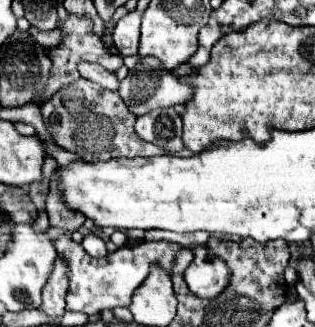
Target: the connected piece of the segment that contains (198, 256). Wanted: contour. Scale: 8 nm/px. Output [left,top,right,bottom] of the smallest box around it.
[183,246,229,298]

